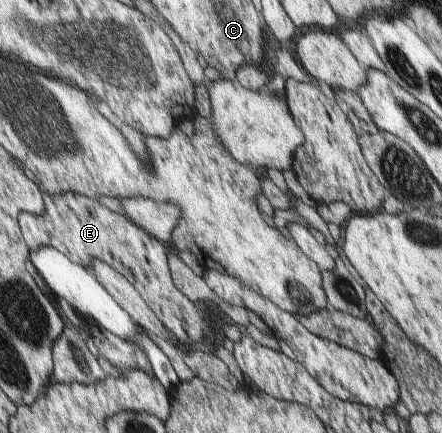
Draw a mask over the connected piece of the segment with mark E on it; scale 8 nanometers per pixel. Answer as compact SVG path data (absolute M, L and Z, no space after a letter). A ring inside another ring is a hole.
M67 192L44 194L43 198L44 211L40 215L20 213L18 219L22 237L30 249L54 248L63 252L69 260L88 267L88 270L92 262L103 261L135 286L175 341L180 341L186 347L187 343L202 342L204 321L192 302L174 287L166 263L166 249L159 240L92 197Z

